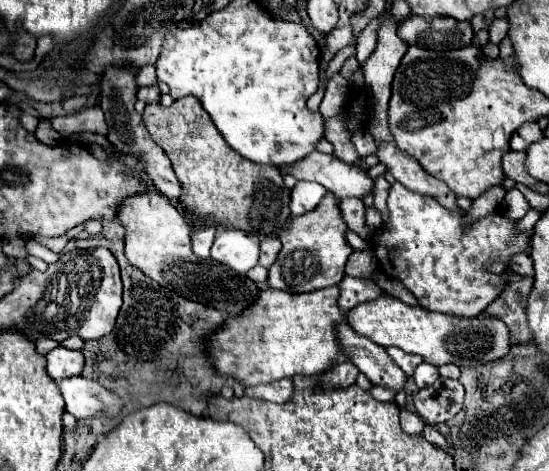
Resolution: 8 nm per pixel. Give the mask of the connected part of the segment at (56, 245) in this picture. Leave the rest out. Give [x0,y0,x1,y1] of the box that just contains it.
[34,234,68,254]

